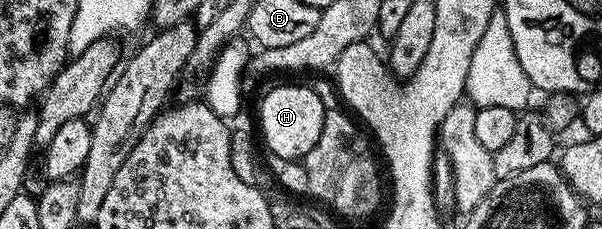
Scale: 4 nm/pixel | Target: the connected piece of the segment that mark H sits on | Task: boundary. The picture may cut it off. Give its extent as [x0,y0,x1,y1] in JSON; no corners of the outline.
[259,84,326,161]

